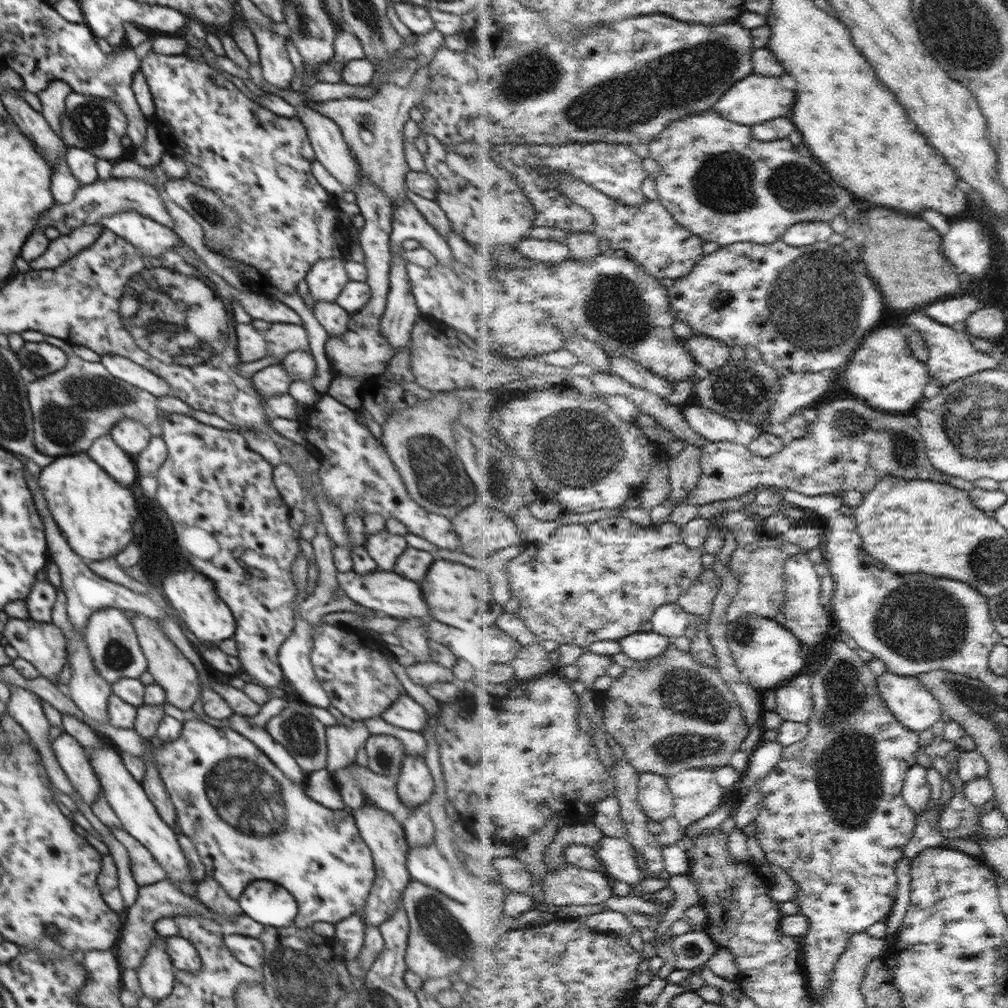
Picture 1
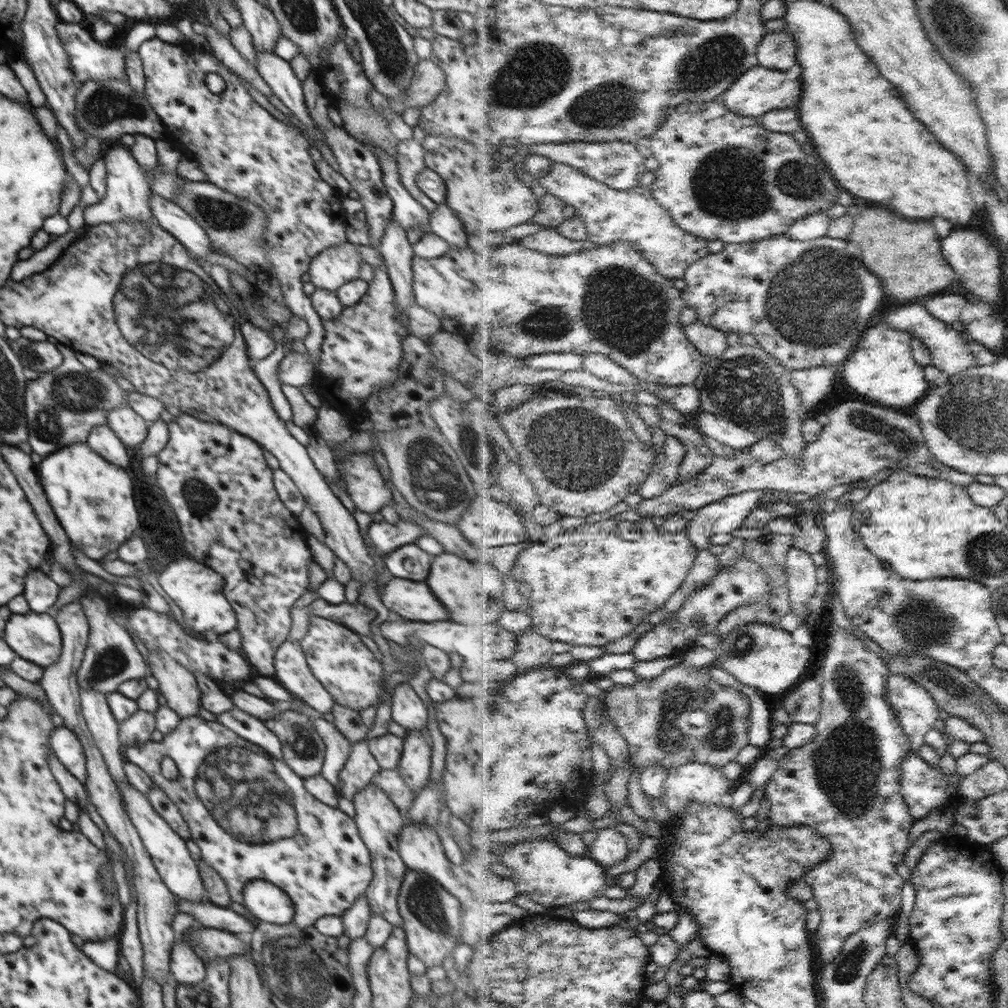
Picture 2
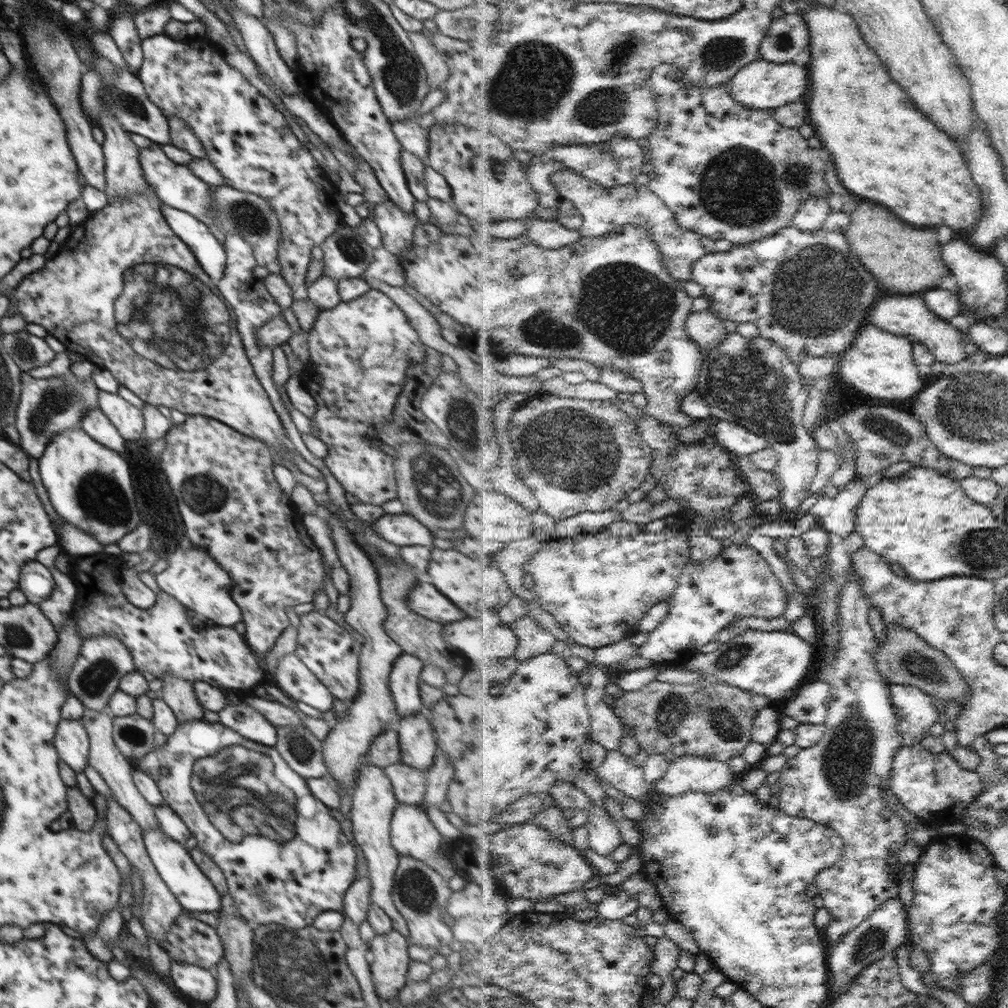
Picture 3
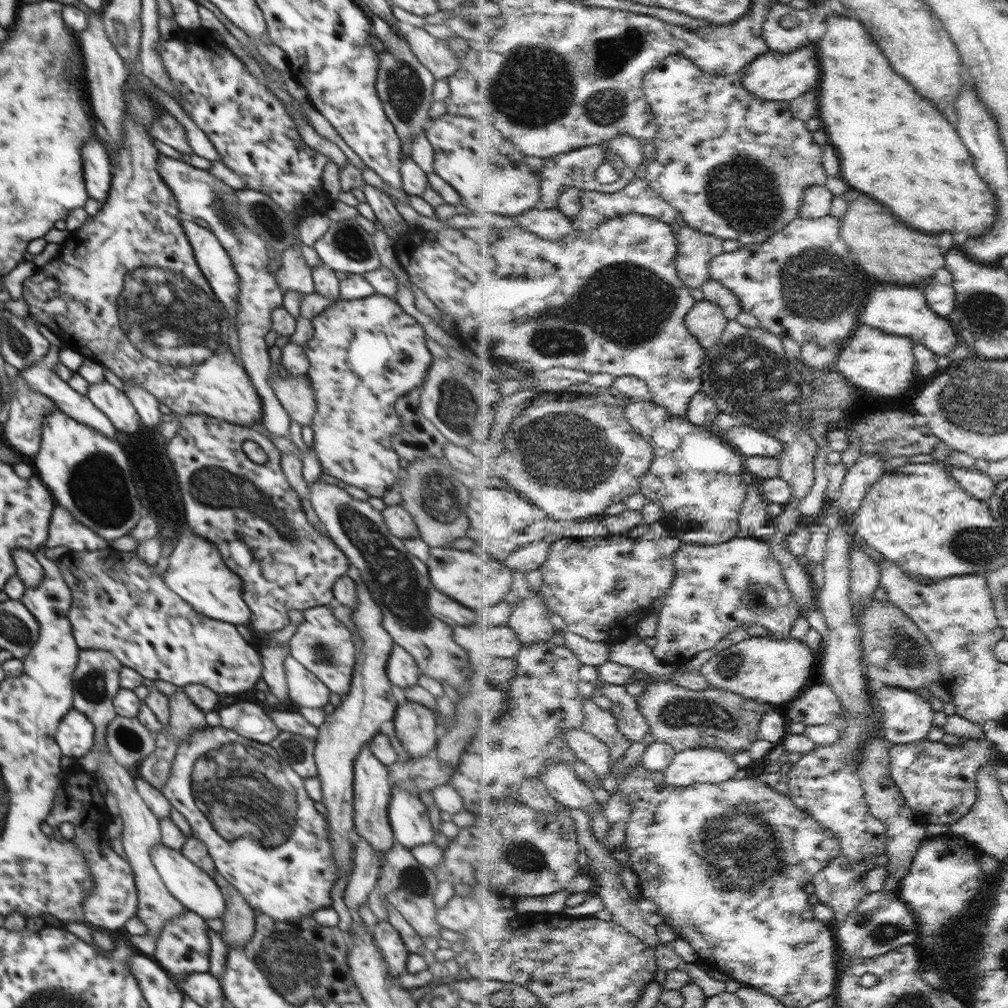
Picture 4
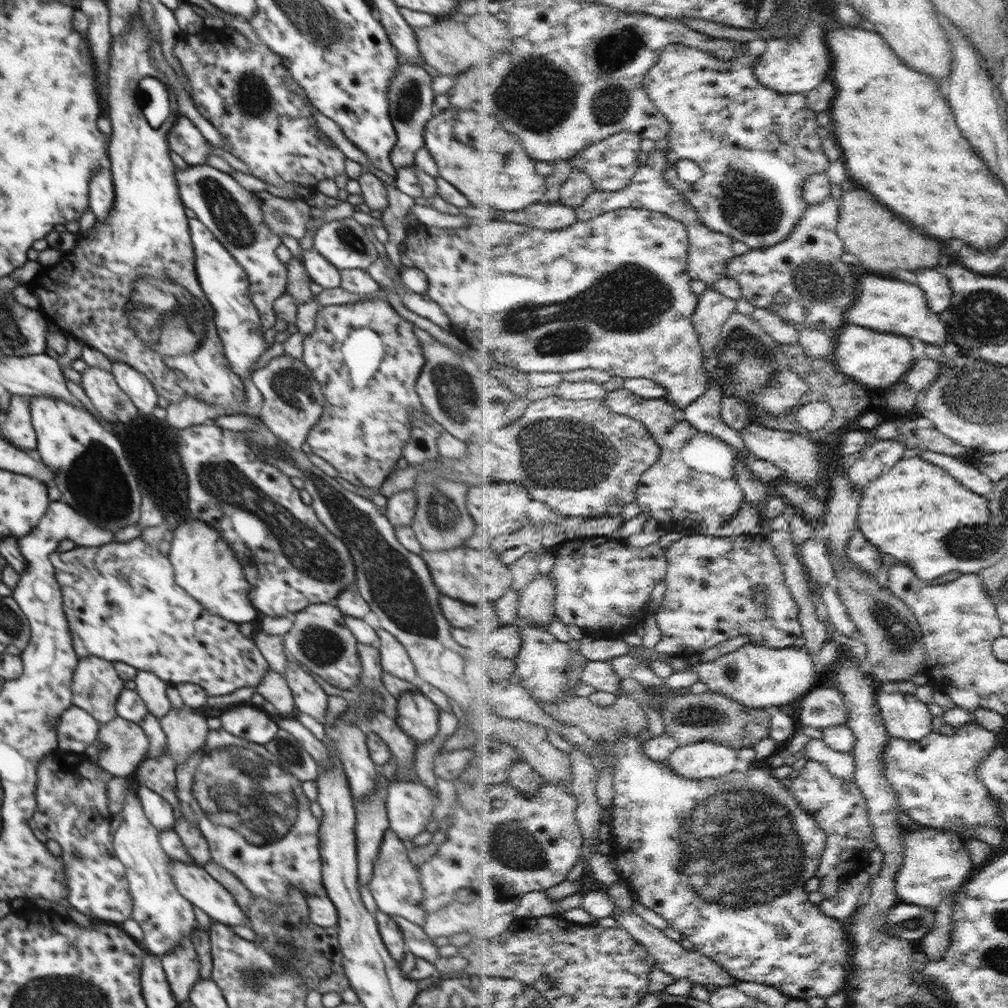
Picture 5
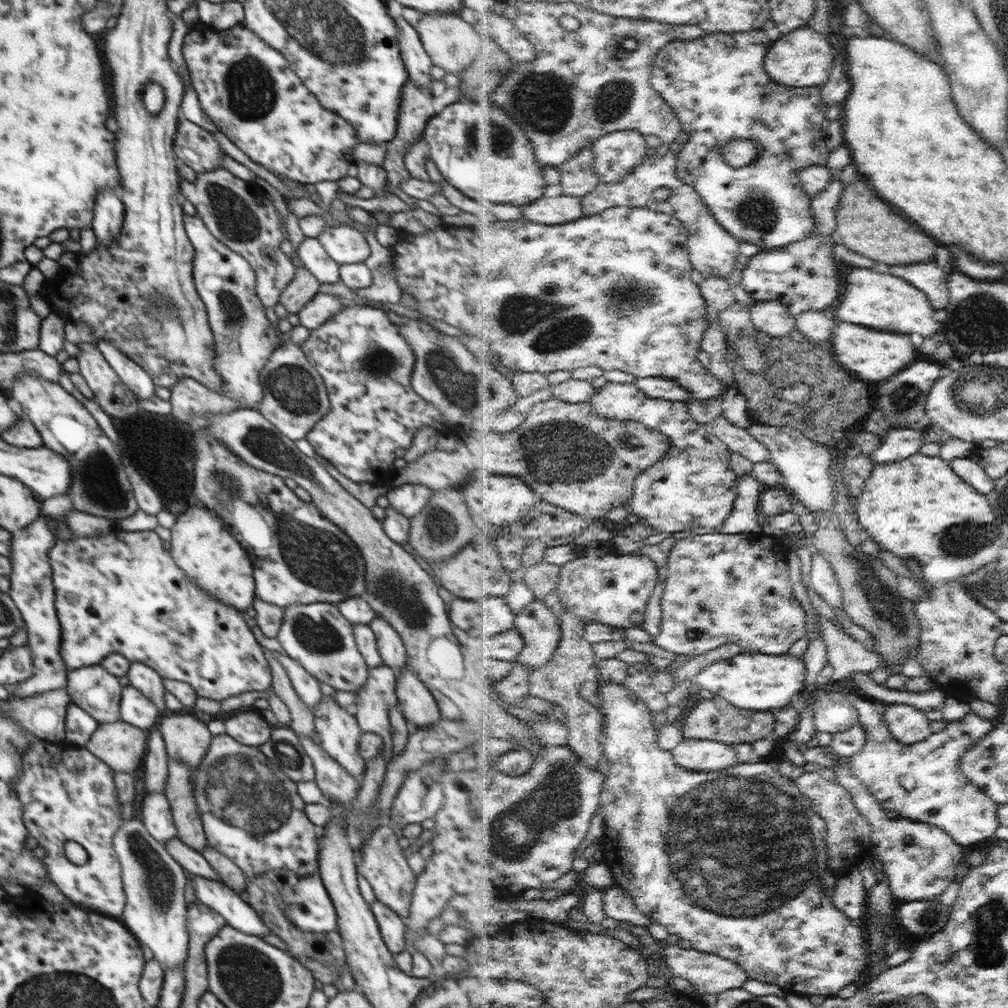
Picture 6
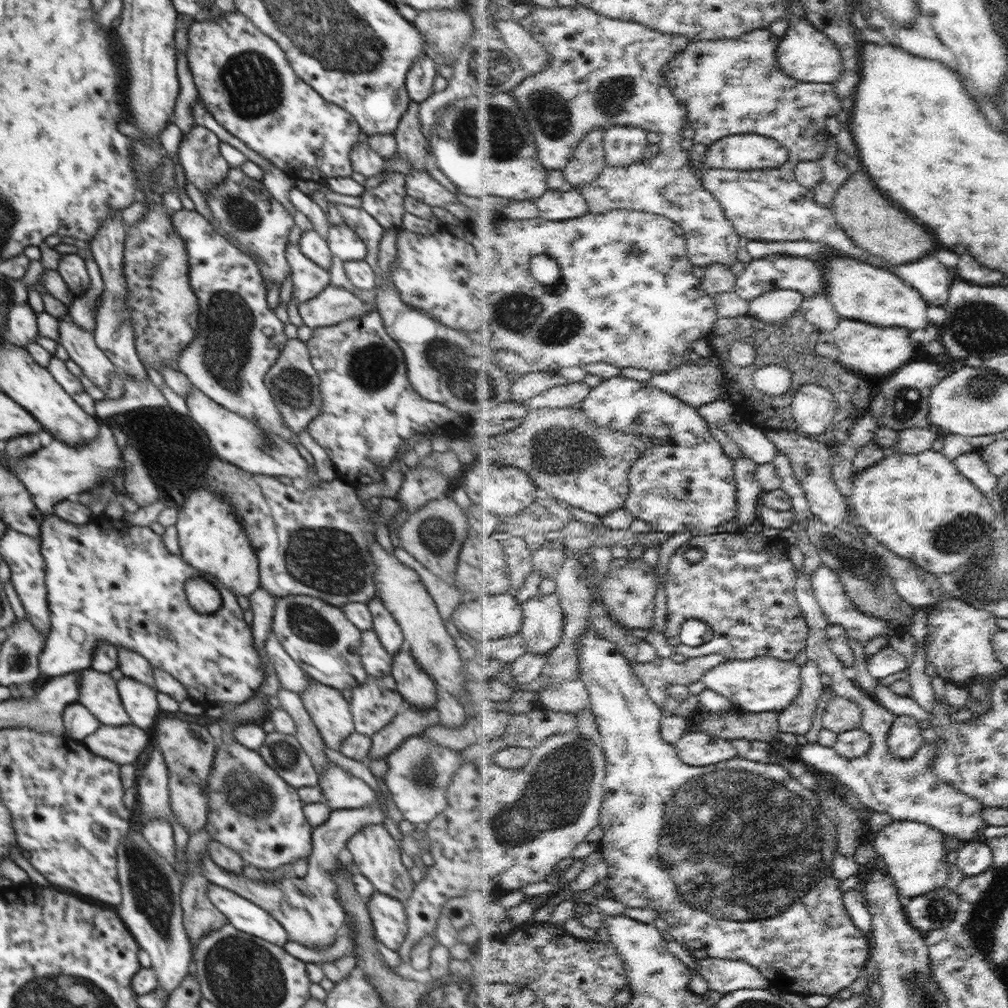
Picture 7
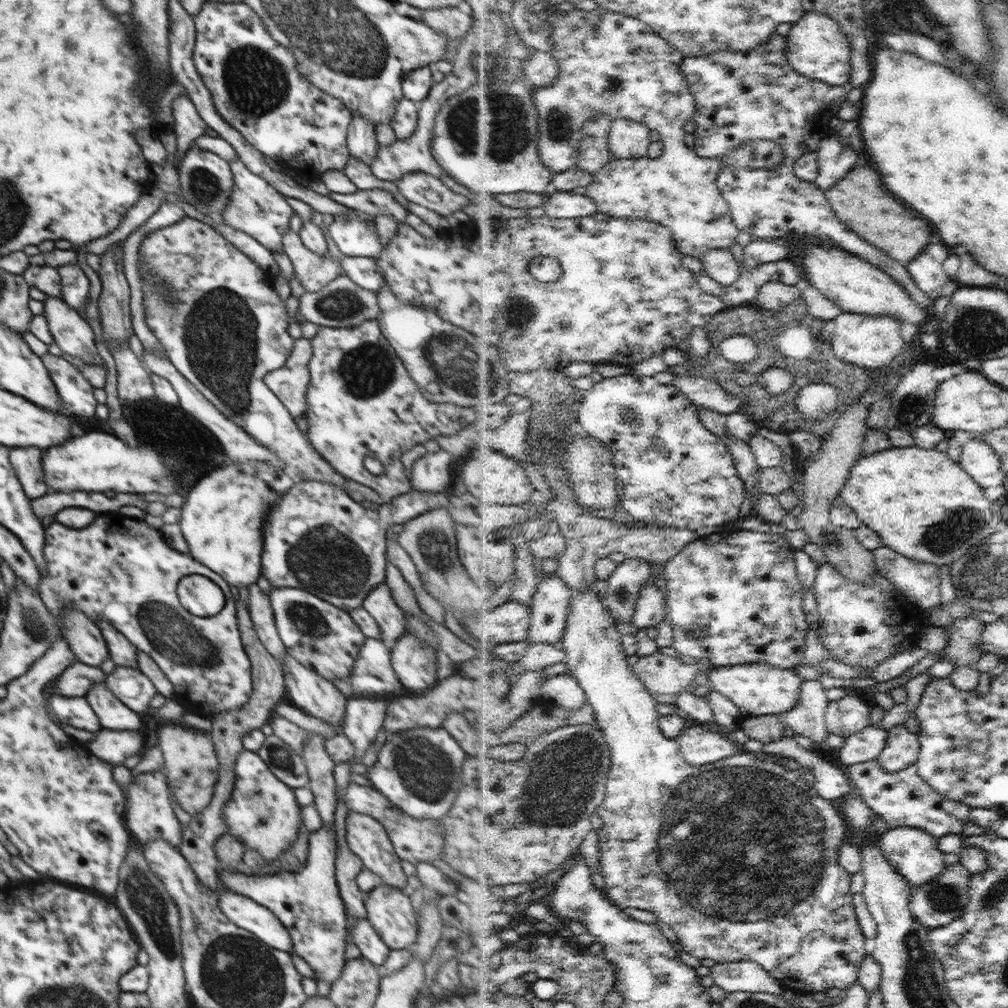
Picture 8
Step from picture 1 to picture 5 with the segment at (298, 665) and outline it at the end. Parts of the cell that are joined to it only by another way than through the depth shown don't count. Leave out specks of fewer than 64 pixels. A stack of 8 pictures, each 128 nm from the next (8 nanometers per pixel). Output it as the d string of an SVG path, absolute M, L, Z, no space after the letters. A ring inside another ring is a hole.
M288 664L284 672L287 686L293 695L296 708L316 718L318 722L325 722L329 696L321 686L304 669Z

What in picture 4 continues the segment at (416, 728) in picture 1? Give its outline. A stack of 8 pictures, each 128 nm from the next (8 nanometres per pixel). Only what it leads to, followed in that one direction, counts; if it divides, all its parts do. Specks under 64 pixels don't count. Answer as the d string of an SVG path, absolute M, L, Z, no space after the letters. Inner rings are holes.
M394 643L390 657L386 661L386 674L392 687L396 687L397 692L401 688L416 687L421 671L411 654Z

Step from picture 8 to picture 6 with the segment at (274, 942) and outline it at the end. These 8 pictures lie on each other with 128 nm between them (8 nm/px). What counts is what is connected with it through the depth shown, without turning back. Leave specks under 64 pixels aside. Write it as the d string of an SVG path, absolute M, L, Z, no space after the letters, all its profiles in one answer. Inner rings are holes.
M191 874L191 884L197 900L220 913L227 922L227 929L259 937L271 933L245 897L224 882Z

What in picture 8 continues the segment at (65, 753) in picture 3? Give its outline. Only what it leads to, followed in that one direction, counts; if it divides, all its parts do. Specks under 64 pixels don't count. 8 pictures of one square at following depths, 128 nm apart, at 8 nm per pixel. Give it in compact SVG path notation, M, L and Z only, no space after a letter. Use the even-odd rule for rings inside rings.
M51 696L48 701L56 718L62 724L88 730L88 732L98 732L103 728L90 703L84 697Z

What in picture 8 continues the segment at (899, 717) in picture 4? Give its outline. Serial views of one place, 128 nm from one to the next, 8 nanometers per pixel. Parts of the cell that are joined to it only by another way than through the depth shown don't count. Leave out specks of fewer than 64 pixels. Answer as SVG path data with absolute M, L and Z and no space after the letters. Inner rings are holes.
M904 724L890 730L888 744L879 756L882 766L892 774L914 766L922 754L920 734L910 732Z

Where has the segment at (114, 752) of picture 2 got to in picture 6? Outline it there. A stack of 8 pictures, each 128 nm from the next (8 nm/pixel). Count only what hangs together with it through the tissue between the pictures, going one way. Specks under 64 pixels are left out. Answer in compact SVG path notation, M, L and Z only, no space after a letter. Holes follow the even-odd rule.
M136 816L125 820L113 839L112 848L116 851L121 864L123 890L126 894L126 905L120 920L135 936L137 941L152 950L153 958L160 962L163 971L178 970L183 966L188 956L189 934L186 930L186 913L188 905L184 899L186 878L183 868L174 860L174 857L165 849L165 845L150 837L143 826L143 822Z

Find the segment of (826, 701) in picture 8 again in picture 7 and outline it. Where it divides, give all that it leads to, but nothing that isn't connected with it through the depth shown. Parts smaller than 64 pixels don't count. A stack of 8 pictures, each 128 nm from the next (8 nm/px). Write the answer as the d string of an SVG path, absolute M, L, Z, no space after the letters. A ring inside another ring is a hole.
M810 660L803 667L801 696L788 709L781 712L782 732L805 735L814 728L818 702L824 696L827 687L822 682L822 672L816 660Z

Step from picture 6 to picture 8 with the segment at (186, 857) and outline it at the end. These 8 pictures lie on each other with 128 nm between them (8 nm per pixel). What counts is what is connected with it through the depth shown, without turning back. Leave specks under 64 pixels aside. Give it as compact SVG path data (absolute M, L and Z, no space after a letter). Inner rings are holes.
M334 822L324 824L311 834L307 861L299 872L246 876L238 872L217 870L220 879L228 890L269 908L288 929L293 940L293 952L308 962L316 981L332 984L340 976L346 964L346 910L345 902L340 898L335 874L337 852Z

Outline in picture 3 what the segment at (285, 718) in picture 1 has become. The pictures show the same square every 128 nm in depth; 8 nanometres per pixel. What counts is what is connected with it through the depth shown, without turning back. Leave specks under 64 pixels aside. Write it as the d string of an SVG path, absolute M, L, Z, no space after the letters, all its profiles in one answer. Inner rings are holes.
M304 724L278 726L275 749L300 776L307 778L326 777L328 768L322 758L323 741L316 738Z

